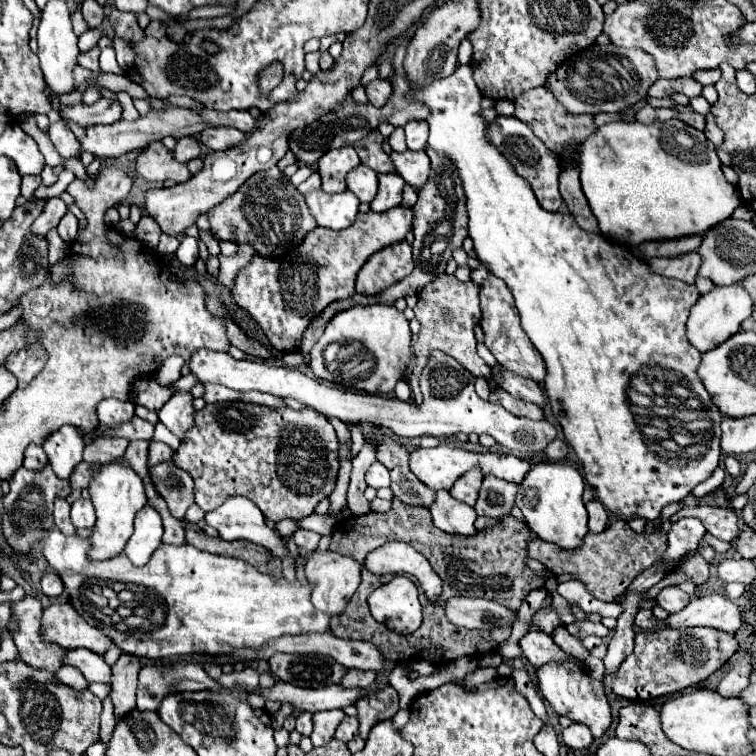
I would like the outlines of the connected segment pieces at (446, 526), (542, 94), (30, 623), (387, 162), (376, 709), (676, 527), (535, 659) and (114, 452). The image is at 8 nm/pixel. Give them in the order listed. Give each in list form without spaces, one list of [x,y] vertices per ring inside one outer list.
[[[437,491],[437,499],[435,503],[429,507],[431,515],[433,515],[433,523],[435,527],[439,527],[445,533],[451,535],[475,535],[475,511],[473,507],[459,503],[457,499],[453,499],[449,495],[449,491]]]
[[[537,87],[521,93],[515,99],[515,117],[525,125],[529,125],[531,131],[547,145],[547,149],[551,149],[559,157],[561,167],[567,167],[567,165],[577,167],[579,163],[577,153],[581,143],[597,131],[597,125],[593,123],[593,115],[569,115],[569,111],[565,111],[565,107],[557,103],[557,97],[547,87]]]
[[[25,595],[23,601],[13,605],[11,613],[19,625],[19,631],[13,633],[13,641],[19,649],[19,657],[35,669],[45,669],[55,673],[61,667],[61,657],[65,649],[53,643],[43,643],[43,637],[39,631],[41,613],[43,613],[41,601],[33,595]]]
[[[369,131],[369,135],[365,135],[365,139],[357,141],[353,147],[361,159],[363,165],[371,167],[377,173],[391,173],[395,171],[389,155],[383,151],[383,137],[379,131]]]
[[[387,685],[383,689],[369,691],[365,699],[359,699],[355,703],[357,707],[357,719],[359,719],[359,737],[365,741],[367,733],[373,725],[391,719],[399,709],[399,696],[396,690]]]
[[[679,519],[671,523],[669,551],[665,555],[669,559],[685,557],[689,551],[697,549],[703,535],[705,535],[705,527],[699,519]]]
[[[529,631],[521,641],[519,641],[525,657],[531,661],[533,667],[541,667],[545,663],[581,663],[579,659],[573,659],[573,655],[567,655],[565,651],[561,651],[551,635],[543,633],[543,631]]]
[[[95,437],[91,443],[85,445],[83,461],[87,463],[105,463],[111,459],[121,459],[127,449],[127,439],[115,439],[115,437]]]

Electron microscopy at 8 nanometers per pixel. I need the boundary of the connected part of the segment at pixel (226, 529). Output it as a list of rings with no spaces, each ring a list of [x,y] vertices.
[[[229,497],[221,507],[205,515],[205,521],[219,531],[219,535],[225,541],[235,539],[249,539],[257,545],[263,545],[275,555],[275,559],[289,557],[293,561],[293,567],[297,569],[301,563],[301,557],[295,557],[283,539],[265,525],[265,517],[261,515],[261,509],[245,497]]]

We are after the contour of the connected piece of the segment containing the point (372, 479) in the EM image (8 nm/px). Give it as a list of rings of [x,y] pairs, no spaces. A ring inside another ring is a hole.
[[[379,461],[369,467],[365,481],[367,481],[367,485],[373,487],[373,489],[381,489],[381,487],[389,487],[389,485],[391,485],[389,471],[387,471]]]

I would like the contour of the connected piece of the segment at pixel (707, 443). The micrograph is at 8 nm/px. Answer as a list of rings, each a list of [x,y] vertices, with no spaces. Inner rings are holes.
[[[459,65],[453,75],[433,81],[429,87],[415,89],[411,97],[431,107],[427,119],[431,127],[429,145],[457,167],[467,195],[469,237],[475,243],[475,253],[513,293],[521,327],[547,367],[545,391],[553,415],[563,427],[565,441],[583,465],[585,481],[595,491],[595,497],[619,519],[631,519],[635,515],[649,521],[657,519],[665,505],[685,499],[695,485],[711,477],[721,459],[719,441],[723,417],[697,377],[701,353],[685,337],[689,311],[701,297],[697,287],[649,273],[649,265],[643,259],[627,247],[607,241],[603,235],[583,231],[571,213],[543,211],[529,183],[485,139],[487,123],[479,115],[481,93],[469,65]],[[645,365],[659,365],[681,373],[689,389],[703,401],[701,421],[685,423],[681,417],[661,417],[665,413],[659,411],[655,415],[653,403],[627,385]]]

